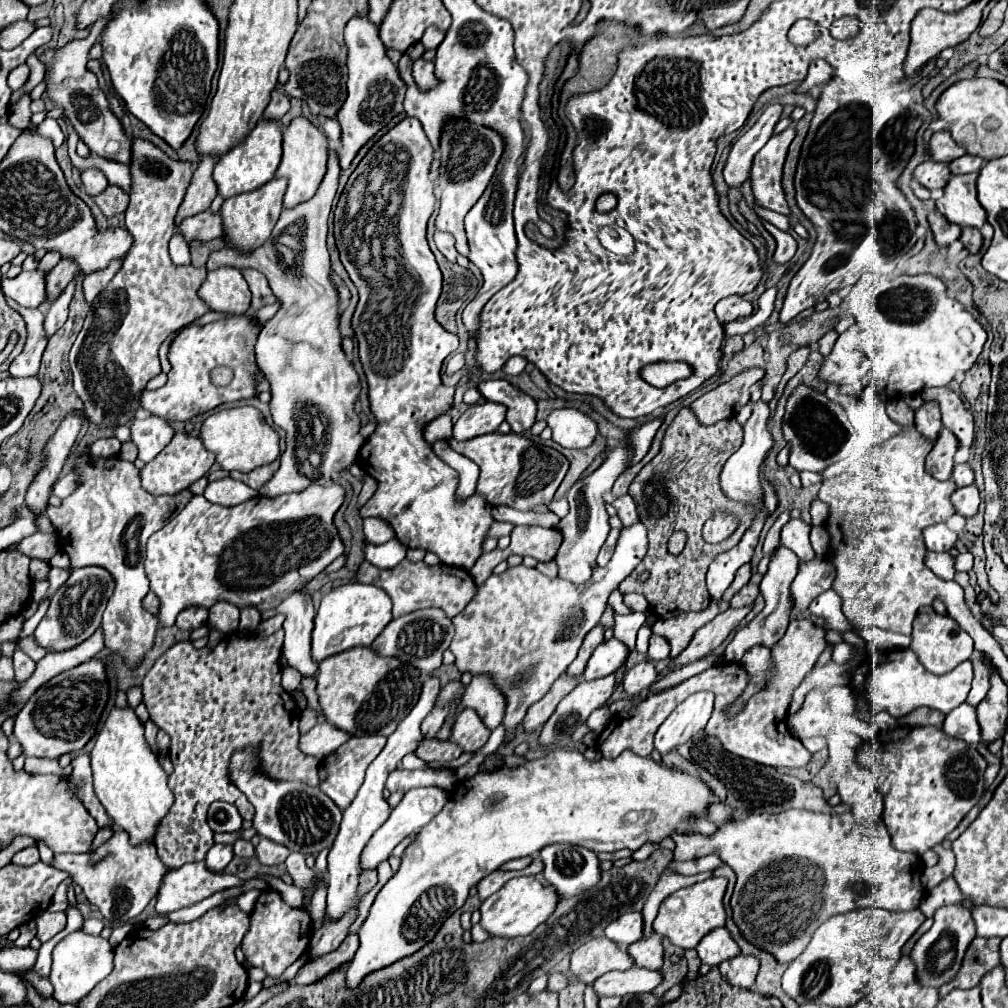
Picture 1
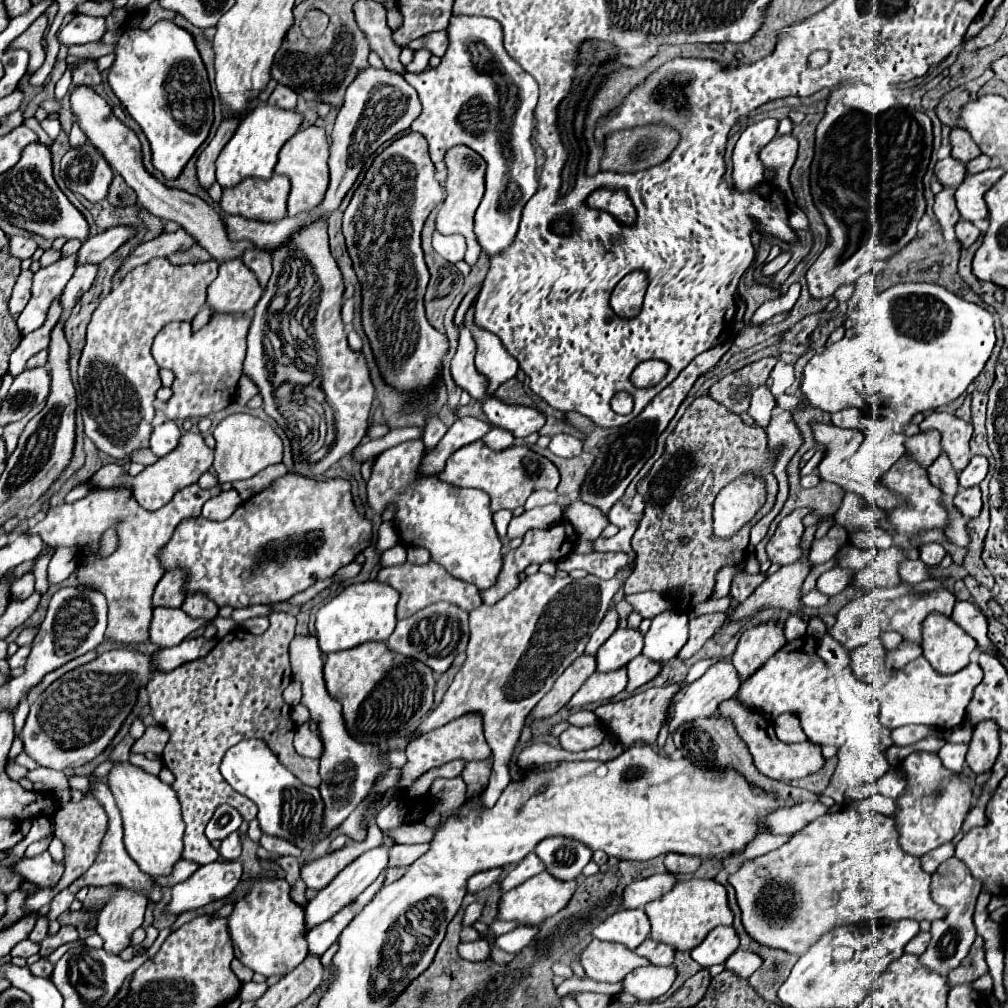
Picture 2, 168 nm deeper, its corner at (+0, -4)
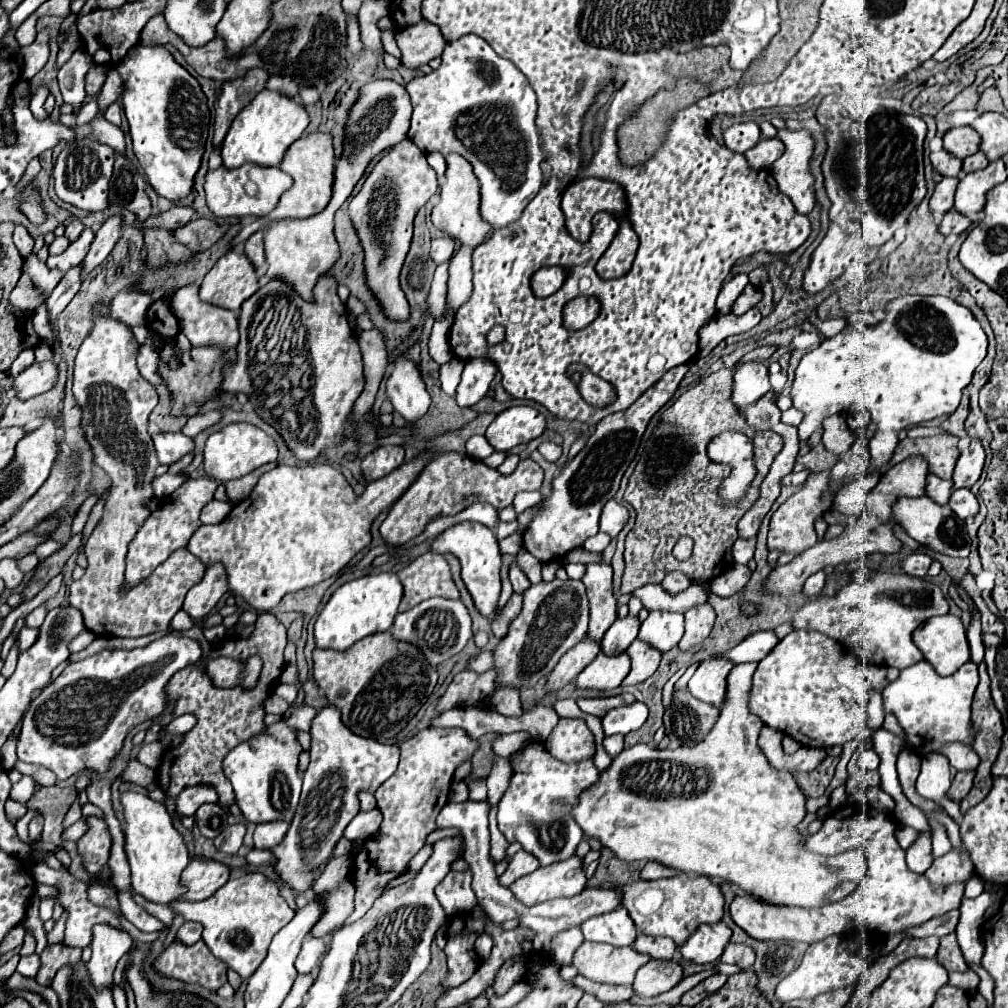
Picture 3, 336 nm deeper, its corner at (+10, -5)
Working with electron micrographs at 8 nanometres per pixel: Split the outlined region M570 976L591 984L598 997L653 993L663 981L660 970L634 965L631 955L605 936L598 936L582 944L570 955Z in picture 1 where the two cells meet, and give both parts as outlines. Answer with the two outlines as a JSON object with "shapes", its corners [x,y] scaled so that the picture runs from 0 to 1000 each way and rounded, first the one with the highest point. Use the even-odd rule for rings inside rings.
{"shapes":[[[[593,929],[577,937],[565,947],[565,968],[581,977],[588,977],[592,970],[609,962],[618,963],[629,958],[621,941],[600,929]]],[[[627,958],[618,963],[601,964],[588,974],[593,989],[648,985],[656,977],[658,966],[655,962]]]]}

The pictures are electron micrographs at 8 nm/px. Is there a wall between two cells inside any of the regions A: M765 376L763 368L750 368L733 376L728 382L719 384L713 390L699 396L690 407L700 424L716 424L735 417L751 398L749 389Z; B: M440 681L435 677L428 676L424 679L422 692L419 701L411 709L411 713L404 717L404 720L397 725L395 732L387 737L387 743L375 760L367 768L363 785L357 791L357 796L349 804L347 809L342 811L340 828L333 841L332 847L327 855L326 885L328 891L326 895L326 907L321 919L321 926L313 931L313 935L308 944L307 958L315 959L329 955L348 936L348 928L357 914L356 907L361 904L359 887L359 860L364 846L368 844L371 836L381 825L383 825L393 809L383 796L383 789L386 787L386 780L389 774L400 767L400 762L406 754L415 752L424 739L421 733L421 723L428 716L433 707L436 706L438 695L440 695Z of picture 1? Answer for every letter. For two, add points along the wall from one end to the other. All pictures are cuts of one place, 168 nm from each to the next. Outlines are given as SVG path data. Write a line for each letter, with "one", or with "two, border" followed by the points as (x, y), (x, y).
A: one
B: two, border (355, 907), (353, 906), (338, 919), (321, 925)

